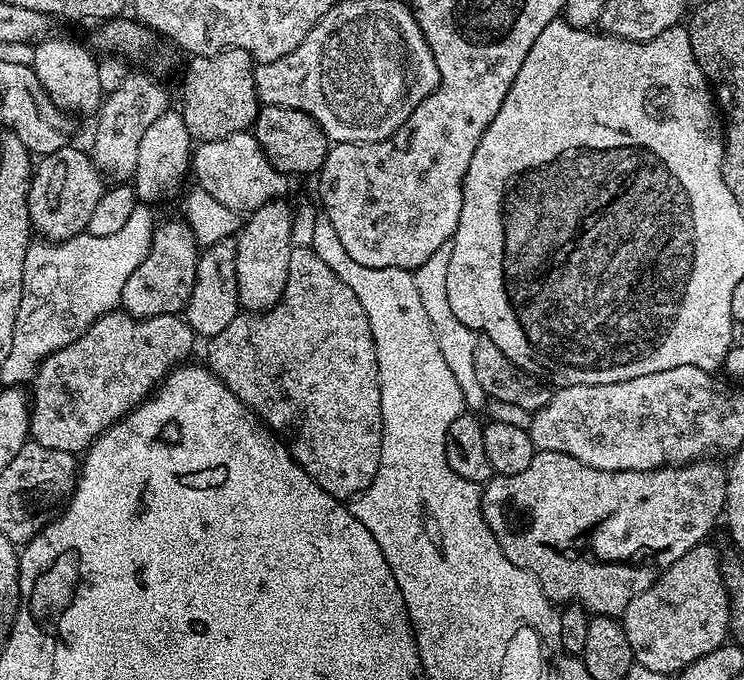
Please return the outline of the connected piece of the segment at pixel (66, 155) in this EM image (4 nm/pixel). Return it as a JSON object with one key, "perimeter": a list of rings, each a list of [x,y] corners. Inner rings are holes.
{"perimeter":[[[75,146],[62,150],[54,150],[54,154],[39,157],[32,174],[30,186],[30,218],[32,227],[40,232],[45,241],[59,242],[79,236],[87,229],[90,214],[94,214],[94,206],[98,206],[98,198],[102,198],[106,180],[96,170],[96,163],[91,155]]]}

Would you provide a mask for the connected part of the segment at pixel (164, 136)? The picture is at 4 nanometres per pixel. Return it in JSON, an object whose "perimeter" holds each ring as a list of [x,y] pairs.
{"perimeter":[[[169,110],[155,119],[143,134],[138,148],[138,165],[132,185],[137,199],[149,206],[156,206],[156,203],[172,197],[181,186],[184,176],[187,177],[191,165],[192,139],[186,130],[183,115],[174,112]]]}

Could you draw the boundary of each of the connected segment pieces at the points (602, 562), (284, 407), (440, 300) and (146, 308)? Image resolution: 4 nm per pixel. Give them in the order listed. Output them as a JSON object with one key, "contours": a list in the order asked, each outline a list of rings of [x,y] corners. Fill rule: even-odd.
{"contours":[[[[537,451],[534,459],[530,462],[530,466],[526,466],[526,470],[522,470],[522,474],[510,474],[509,476],[493,475],[492,479],[487,484],[483,485],[480,494],[480,509],[486,518],[486,526],[490,526],[490,530],[494,534],[494,538],[498,542],[498,546],[502,546],[502,550],[506,554],[506,558],[510,558],[510,562],[514,562],[514,566],[518,566],[522,570],[526,570],[530,575],[537,580],[542,586],[542,590],[548,596],[548,599],[557,606],[567,606],[573,602],[580,605],[581,608],[587,610],[589,613],[597,616],[614,616],[619,617],[626,610],[626,606],[630,606],[630,602],[634,598],[638,598],[638,594],[642,594],[642,590],[646,590],[649,586],[660,576],[662,572],[667,570],[671,564],[678,562],[678,558],[682,558],[682,554],[686,554],[690,550],[694,550],[694,546],[705,543],[709,539],[708,536],[712,532],[712,527],[716,524],[716,519],[723,517],[726,512],[726,505],[728,502],[728,474],[722,467],[719,468],[716,464],[711,464],[712,460],[705,458],[696,461],[695,463],[681,464],[679,467],[660,467],[656,469],[646,469],[645,472],[639,472],[634,469],[627,469],[625,472],[607,472],[606,470],[592,469],[588,465],[584,465],[576,458],[568,457],[566,454]]],[[[293,248],[286,290],[279,302],[266,312],[238,314],[222,334],[211,337],[207,344],[207,367],[287,444],[296,465],[306,470],[326,494],[348,502],[374,482],[380,461],[382,406],[370,322],[354,290],[339,280],[316,252],[311,248]]],[[[442,250],[435,251],[422,266],[413,271],[414,286],[417,287],[422,306],[425,307],[427,317],[430,318],[431,328],[434,330],[435,340],[438,342],[438,350],[441,351],[446,366],[450,367],[451,374],[457,379],[458,388],[462,390],[465,409],[478,414],[487,409],[488,399],[482,386],[478,383],[474,369],[474,342],[477,333],[458,321],[458,318],[454,317],[453,310],[450,309],[449,299],[446,295],[447,265],[447,253]]],[[[187,219],[164,220],[152,230],[150,250],[142,262],[138,262],[138,270],[126,278],[126,286],[122,286],[120,308],[145,320],[158,314],[171,316],[183,313],[188,305],[190,294],[194,290],[196,271],[200,261],[200,252],[196,242],[196,234],[188,225]]]]}

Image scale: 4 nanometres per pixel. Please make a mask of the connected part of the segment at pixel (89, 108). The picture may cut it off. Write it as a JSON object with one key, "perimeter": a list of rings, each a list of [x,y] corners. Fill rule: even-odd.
{"perimeter":[[[52,36],[41,39],[34,47],[34,62],[31,64],[34,74],[38,74],[38,82],[50,94],[55,104],[66,113],[95,113],[105,95],[98,82],[97,57],[84,44],[71,40],[68,36]]]}

